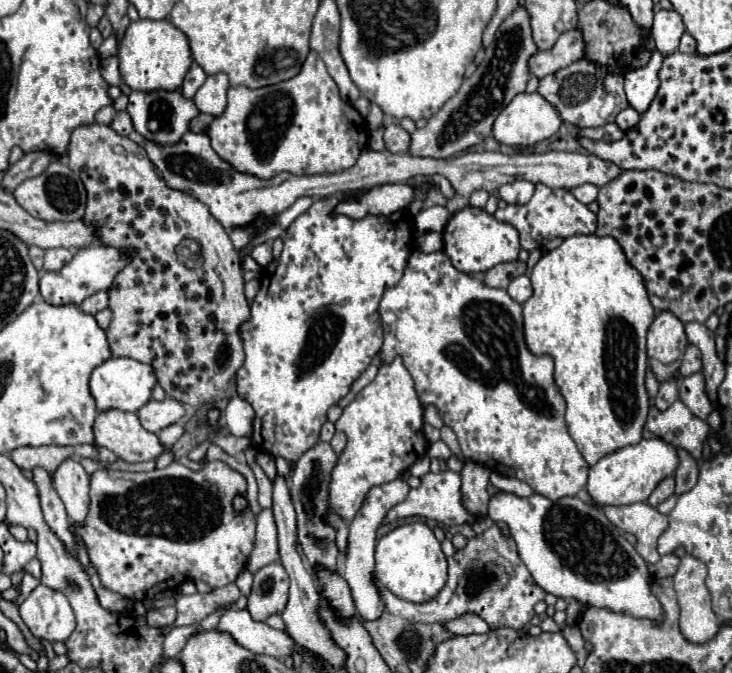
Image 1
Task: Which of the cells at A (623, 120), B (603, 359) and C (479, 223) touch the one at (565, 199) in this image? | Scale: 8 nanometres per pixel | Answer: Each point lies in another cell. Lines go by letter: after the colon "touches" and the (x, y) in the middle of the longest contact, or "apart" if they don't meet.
A: apart
B: touches (578, 234)
C: touches (509, 224)

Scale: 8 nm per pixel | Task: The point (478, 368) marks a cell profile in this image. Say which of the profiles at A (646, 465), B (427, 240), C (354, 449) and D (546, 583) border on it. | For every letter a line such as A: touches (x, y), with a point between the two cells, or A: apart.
A: touches (587, 479)
B: touches (427, 252)
C: touches (409, 374)
D: touches (558, 498)

